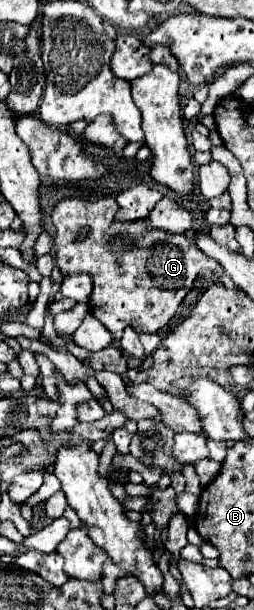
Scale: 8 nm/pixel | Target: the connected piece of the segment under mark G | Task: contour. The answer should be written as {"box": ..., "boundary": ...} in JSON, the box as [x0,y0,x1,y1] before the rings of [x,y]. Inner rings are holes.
{"box":[52,195,224,341],"boundary":[[[112,195],[96,201],[68,197],[58,201],[52,211],[58,269],[62,275],[86,273],[92,277],[94,287],[88,307],[116,341],[122,339],[126,327],[132,327],[136,333],[158,333],[176,315],[200,269],[212,269],[220,276],[224,271],[188,235],[148,229],[148,219],[116,221],[118,211],[120,207]],[[84,229],[88,233],[80,237],[78,233]]]}

